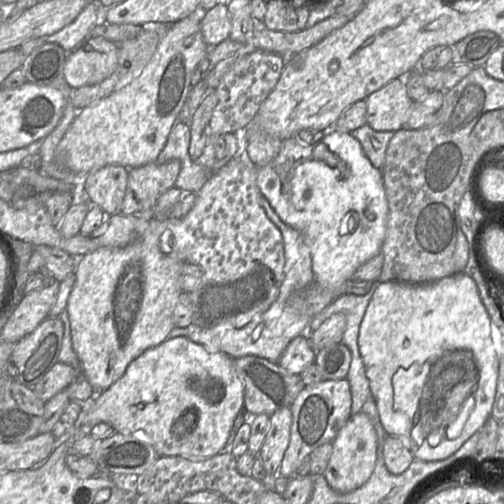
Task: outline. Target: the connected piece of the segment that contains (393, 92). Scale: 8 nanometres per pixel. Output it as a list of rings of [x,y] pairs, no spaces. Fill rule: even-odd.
[[[396,78],[366,98],[367,124],[375,131],[397,132],[405,125],[412,106],[404,78]]]

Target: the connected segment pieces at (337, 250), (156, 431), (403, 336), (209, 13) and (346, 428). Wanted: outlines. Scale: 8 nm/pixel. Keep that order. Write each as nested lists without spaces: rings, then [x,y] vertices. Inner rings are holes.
[[[336,130],[326,135],[314,144],[300,143],[293,138],[282,141],[278,155],[267,165],[258,167],[257,186],[261,194],[269,201],[281,220],[292,228],[298,230],[309,246],[312,258],[312,269],[315,282],[323,287],[338,287],[352,278],[353,274],[366,262],[381,253],[382,244],[386,234],[388,218],[388,202],[383,184],[382,170],[376,169],[367,158],[361,144],[350,133]]]
[[[187,337],[167,338],[161,344],[149,348],[133,360],[123,376],[108,389],[96,393],[88,403],[83,403],[83,410],[75,425],[87,434],[98,423],[110,424],[121,434],[140,434],[149,440],[159,456],[180,456],[190,460],[204,460],[224,451],[238,414],[244,409],[244,386],[239,379],[234,359],[229,355],[218,352],[211,353]],[[180,416],[189,417],[185,429],[178,433],[179,441],[174,439],[173,423]]]
[[[457,273],[433,283],[411,284],[401,282],[377,282],[360,325],[358,345],[362,356],[370,390],[377,406],[381,425],[388,435],[400,439],[411,451],[414,459],[423,461],[444,460],[454,454],[491,416],[496,395],[498,358],[490,335],[490,317],[481,301],[474,280]]]
[[[217,3],[207,10],[200,22],[200,30],[206,45],[216,46],[228,39],[231,26],[231,18],[225,4]]]
[[[363,411],[351,415],[332,443],[332,454],[324,472],[329,486],[336,492],[348,493],[361,487],[370,478],[377,459],[377,432]]]

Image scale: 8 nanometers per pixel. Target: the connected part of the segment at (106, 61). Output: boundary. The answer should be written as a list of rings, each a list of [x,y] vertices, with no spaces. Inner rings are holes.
[[[88,37],[69,52],[64,79],[72,89],[98,84],[115,71],[117,61],[116,43],[101,37]]]

